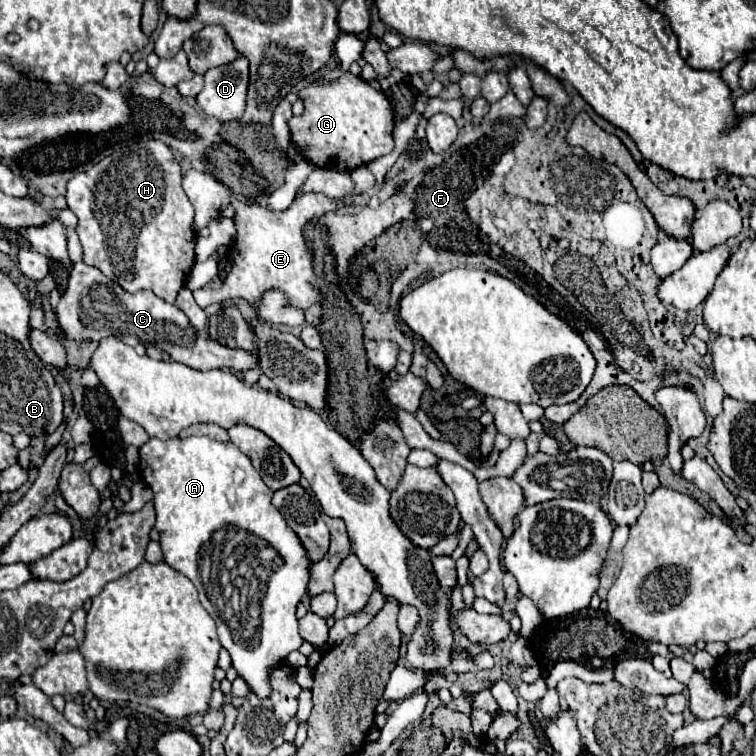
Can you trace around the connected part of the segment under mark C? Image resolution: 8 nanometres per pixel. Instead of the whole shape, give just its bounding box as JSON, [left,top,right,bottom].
[56,261,258,371]

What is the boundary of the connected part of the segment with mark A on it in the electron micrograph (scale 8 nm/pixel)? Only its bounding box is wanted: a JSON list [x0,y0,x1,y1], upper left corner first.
[140,437,310,697]

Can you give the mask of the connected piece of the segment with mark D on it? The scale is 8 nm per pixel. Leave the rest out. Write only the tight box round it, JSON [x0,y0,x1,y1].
[196,57,248,123]

